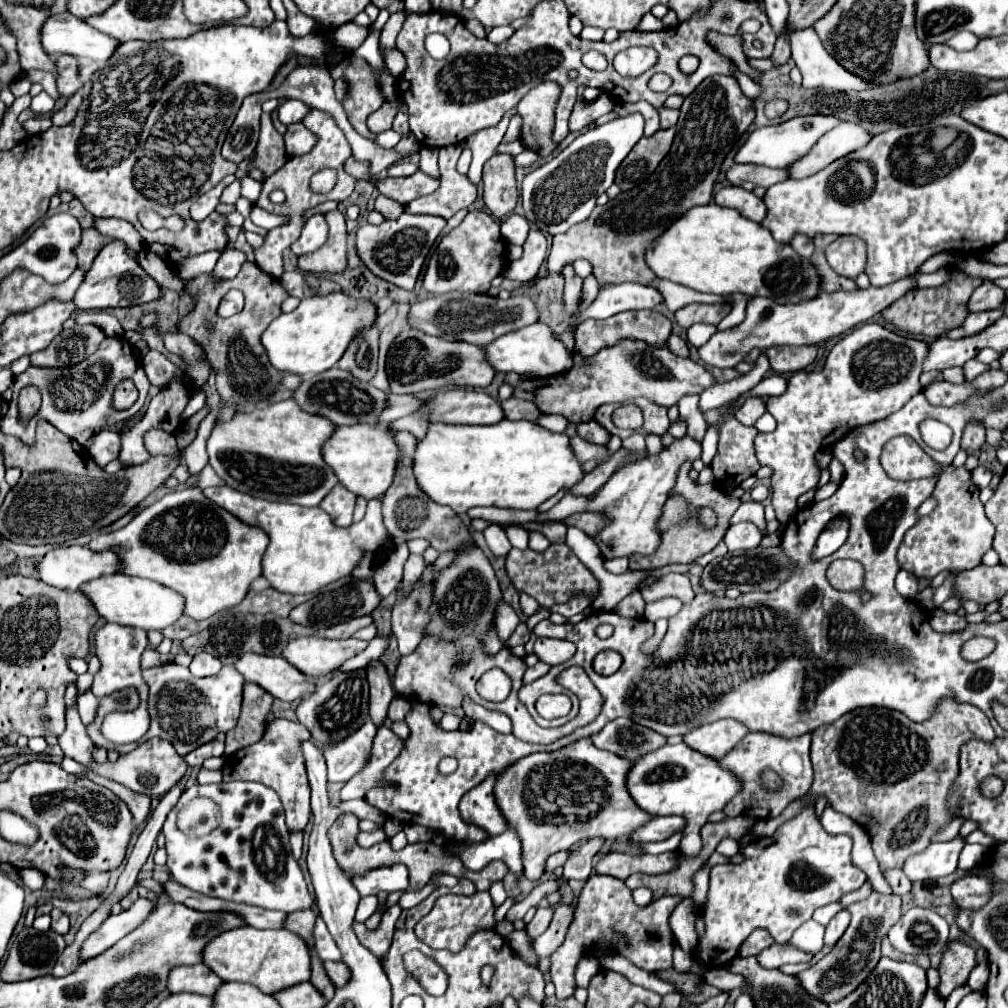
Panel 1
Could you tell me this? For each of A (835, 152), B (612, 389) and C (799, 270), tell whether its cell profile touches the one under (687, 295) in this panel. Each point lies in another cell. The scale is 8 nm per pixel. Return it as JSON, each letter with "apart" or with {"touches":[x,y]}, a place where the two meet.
{"A":"apart","B":"apart","C":{"touches":[691,287]}}

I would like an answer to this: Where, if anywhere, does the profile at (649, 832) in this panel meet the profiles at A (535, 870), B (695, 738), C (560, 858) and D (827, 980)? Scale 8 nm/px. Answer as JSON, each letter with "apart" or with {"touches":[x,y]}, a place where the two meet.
{"A":{"touches":[639,827]},"B":"apart","C":"apart","D":"apart"}

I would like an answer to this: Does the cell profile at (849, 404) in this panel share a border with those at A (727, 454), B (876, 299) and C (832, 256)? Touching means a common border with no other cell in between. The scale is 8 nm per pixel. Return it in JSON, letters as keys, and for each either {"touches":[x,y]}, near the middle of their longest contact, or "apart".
{"A":{"touches":[754,450]},"B":{"touches":[854,327]},"C":"apart"}

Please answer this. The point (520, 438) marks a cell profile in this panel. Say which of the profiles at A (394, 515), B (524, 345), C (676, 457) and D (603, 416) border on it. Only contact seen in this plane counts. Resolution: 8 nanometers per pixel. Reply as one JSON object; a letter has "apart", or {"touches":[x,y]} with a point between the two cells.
{"A":{"touches":[421,487]},"B":"apart","C":{"touches":[502,507]},"D":"apart"}

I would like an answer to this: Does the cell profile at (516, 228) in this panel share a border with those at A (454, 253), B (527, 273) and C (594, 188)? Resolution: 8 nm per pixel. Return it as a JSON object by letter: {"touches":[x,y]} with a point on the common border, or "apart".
{"A":{"touches":[501,233]},"B":{"touches":[527,237]},"C":{"touches":[527,221]}}

